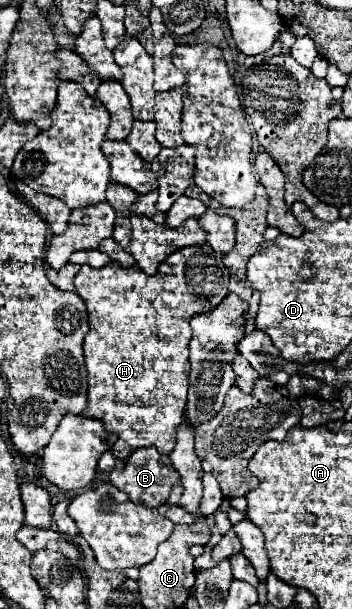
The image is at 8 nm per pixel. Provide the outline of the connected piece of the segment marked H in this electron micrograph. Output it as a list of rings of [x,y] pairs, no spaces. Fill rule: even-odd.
[[[209,244],[187,246],[173,252],[155,276],[147,276],[137,266],[123,268],[121,264],[107,264],[99,270],[81,266],[75,276],[75,290],[83,298],[89,312],[89,332],[83,342],[85,366],[89,376],[89,396],[85,418],[101,420],[107,432],[115,432],[119,438],[111,452],[115,458],[125,460],[133,450],[143,446],[155,446],[161,454],[169,454],[175,446],[177,426],[185,420],[187,402],[187,376],[189,376],[189,320],[195,314],[211,312],[229,294],[229,268],[223,264],[223,254],[215,252]]]

